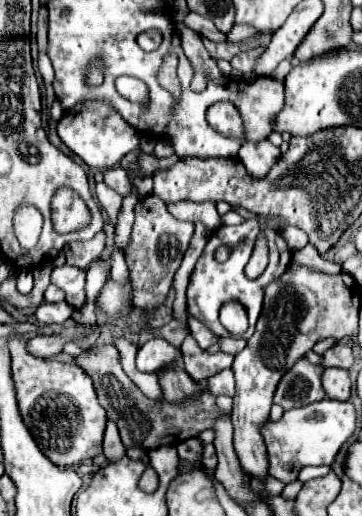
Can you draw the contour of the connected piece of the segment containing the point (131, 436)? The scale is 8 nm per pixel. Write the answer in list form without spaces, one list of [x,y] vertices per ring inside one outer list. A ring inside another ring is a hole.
[[[90,346],[86,352],[74,358],[80,368],[90,374],[94,380],[94,388],[98,394],[98,400],[102,408],[108,412],[108,420],[116,422],[120,430],[120,438],[126,448],[138,446],[142,450],[154,450],[158,446],[176,446],[186,438],[198,436],[214,420],[218,418],[218,408],[214,404],[214,396],[210,392],[204,392],[198,400],[186,400],[182,406],[180,404],[168,404],[164,402],[154,402],[142,394],[142,390],[126,376],[122,370],[118,350],[114,346]],[[150,422],[150,428],[148,428]]]

